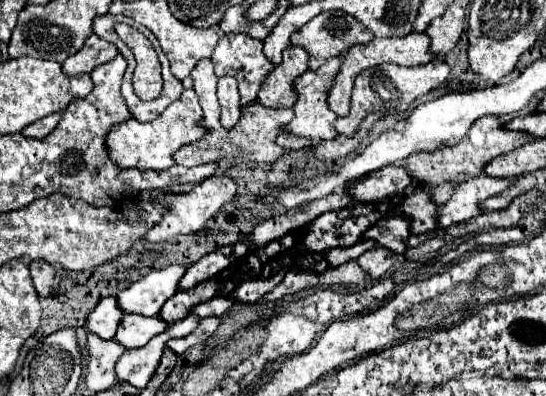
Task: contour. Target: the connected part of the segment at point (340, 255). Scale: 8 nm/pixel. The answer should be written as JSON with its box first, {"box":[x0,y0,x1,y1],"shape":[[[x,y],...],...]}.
{"box":[326,239,376,267],"shape":[[[362,239],[362,243],[356,243],[354,247],[334,247],[326,251],[326,259],[330,259],[330,267],[338,267],[350,259],[358,259],[364,251],[376,247],[372,239]]]}

